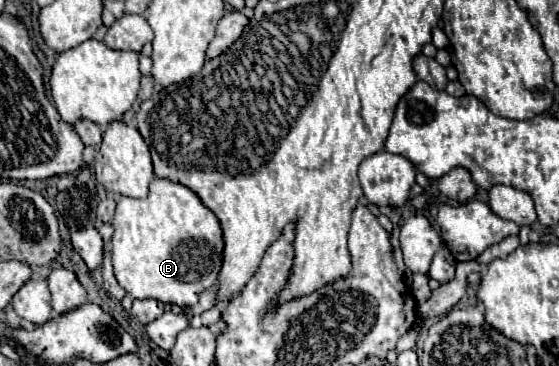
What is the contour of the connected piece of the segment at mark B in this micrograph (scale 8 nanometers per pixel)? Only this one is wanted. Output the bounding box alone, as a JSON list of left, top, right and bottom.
[111,177,223,307]

